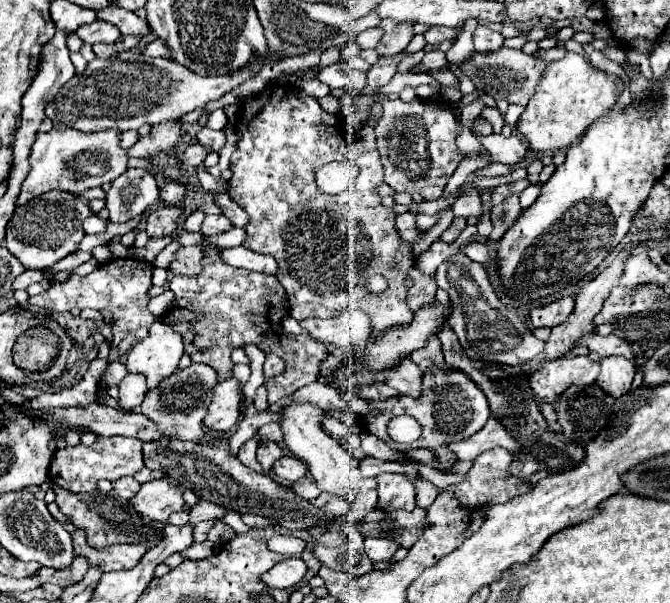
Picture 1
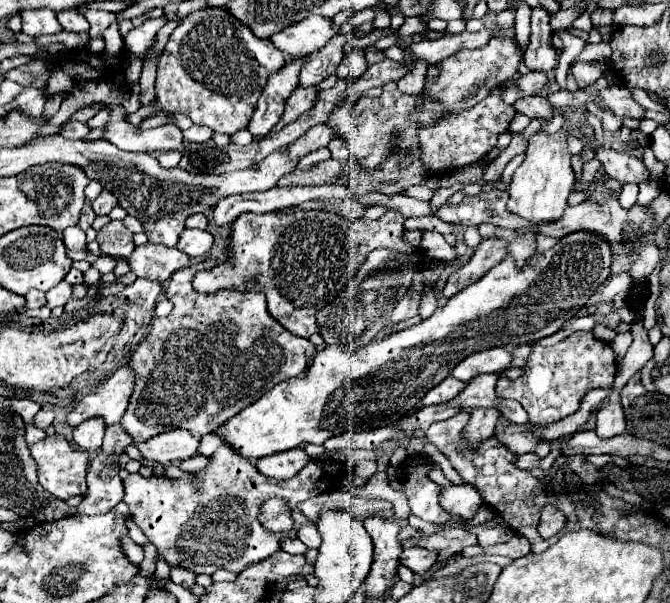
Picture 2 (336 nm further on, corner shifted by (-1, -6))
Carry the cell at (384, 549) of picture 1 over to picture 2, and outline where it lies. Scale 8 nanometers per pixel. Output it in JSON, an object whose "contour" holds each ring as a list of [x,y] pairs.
{"contour":[[[410,547],[404,549],[400,555],[400,563],[406,565],[408,569],[412,569],[414,573],[420,573],[424,577],[428,577],[430,567],[438,561],[438,551],[430,551],[424,547]]]}

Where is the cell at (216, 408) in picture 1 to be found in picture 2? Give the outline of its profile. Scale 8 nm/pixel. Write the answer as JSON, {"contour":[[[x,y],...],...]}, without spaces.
{"contour":[[[184,429],[166,431],[144,443],[136,443],[136,447],[140,449],[144,459],[152,459],[162,465],[174,463],[174,461],[184,461],[184,459],[196,455],[198,445],[200,445],[200,437],[194,437],[192,433],[188,433]]]}

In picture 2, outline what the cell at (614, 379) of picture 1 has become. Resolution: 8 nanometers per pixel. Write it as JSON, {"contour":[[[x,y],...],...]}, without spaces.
{"contour":[[[610,403],[602,411],[598,411],[596,435],[600,435],[602,439],[610,439],[624,431],[626,431],[626,419],[620,403]]]}

